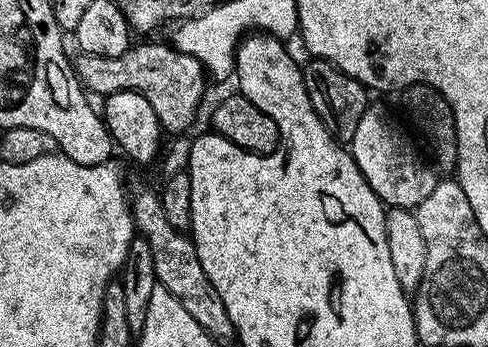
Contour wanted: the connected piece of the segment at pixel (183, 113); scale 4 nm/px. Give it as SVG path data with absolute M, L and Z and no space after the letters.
M136 42L121 57L97 57L96 55L76 54L73 59L75 75L79 82L92 96L106 97L118 91L132 91L141 93L149 105L153 105L153 113L157 113L159 126L167 133L183 133L186 127L195 119L199 106L203 103L203 90L209 84L208 76L203 70L203 63L197 57L189 57L189 53L181 53L170 42L139 43Z

